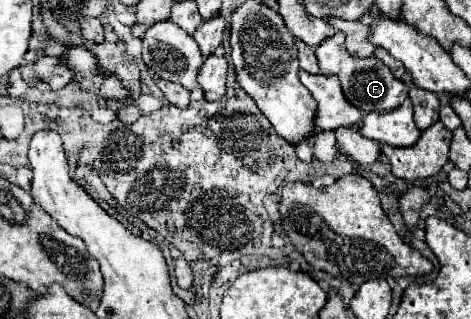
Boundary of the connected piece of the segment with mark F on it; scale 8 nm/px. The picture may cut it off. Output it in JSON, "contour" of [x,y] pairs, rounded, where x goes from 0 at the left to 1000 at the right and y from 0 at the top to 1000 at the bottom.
{"contour":[[[713,100],[709,113],[692,119],[692,132],[679,132],[679,144],[671,144],[671,182],[679,194],[679,226],[713,232],[722,245],[735,313],[773,351],[837,345],[841,332],[849,332],[849,320],[866,307],[866,270],[854,251],[837,245],[837,232],[824,219],[824,207],[815,207],[815,194],[807,194],[794,176],[786,182],[743,176],[730,150],[730,107],[722,100]]]}

